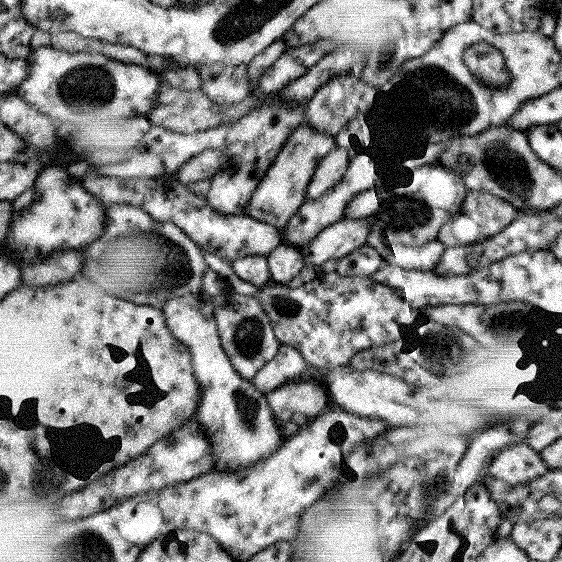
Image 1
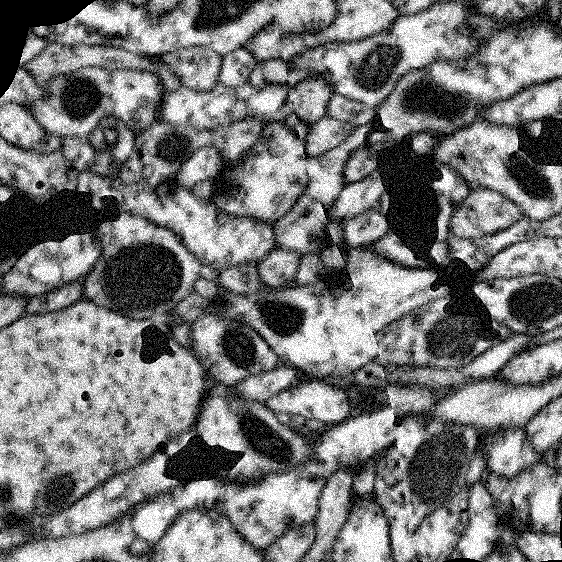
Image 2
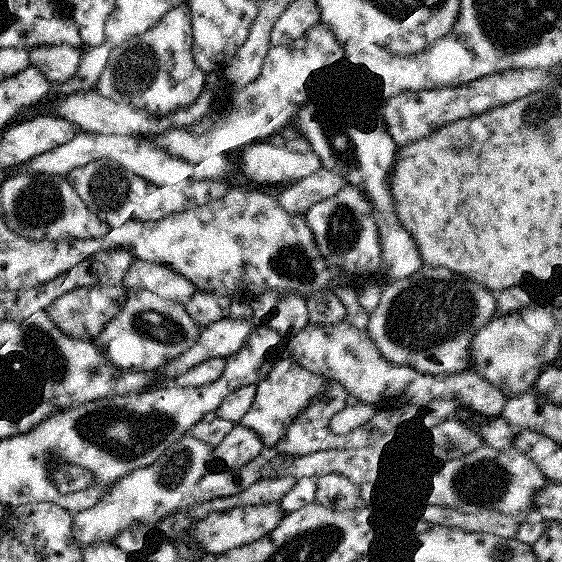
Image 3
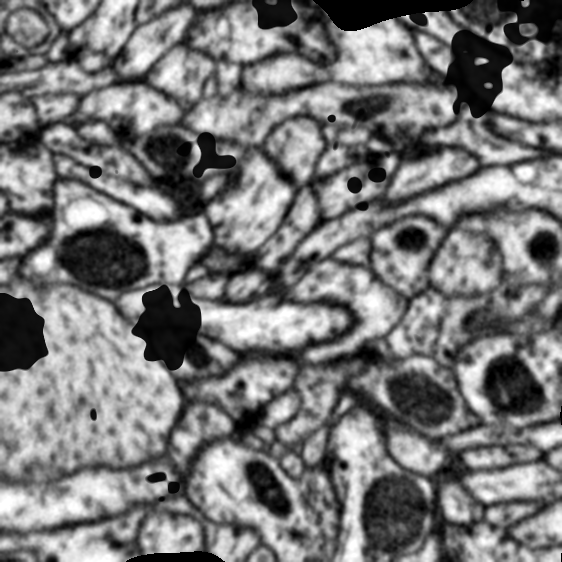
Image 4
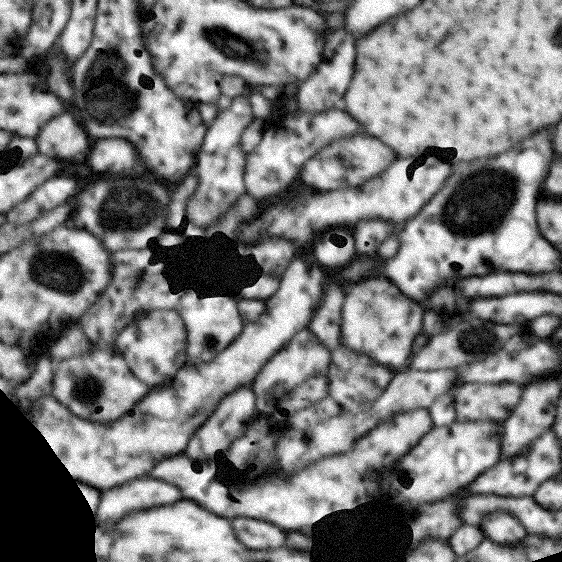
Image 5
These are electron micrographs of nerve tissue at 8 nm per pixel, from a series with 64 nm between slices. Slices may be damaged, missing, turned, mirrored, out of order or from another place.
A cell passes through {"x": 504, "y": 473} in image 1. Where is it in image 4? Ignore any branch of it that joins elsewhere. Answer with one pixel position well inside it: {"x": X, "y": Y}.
{"x": 459, "y": 509}

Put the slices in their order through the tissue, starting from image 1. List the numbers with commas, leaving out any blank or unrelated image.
1, 3, 2, 4, 5

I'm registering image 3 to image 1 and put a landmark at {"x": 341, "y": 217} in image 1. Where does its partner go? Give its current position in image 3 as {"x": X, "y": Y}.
{"x": 227, "y": 358}

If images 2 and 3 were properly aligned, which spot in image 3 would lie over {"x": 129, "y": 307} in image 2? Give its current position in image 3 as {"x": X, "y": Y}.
{"x": 450, "y": 278}

